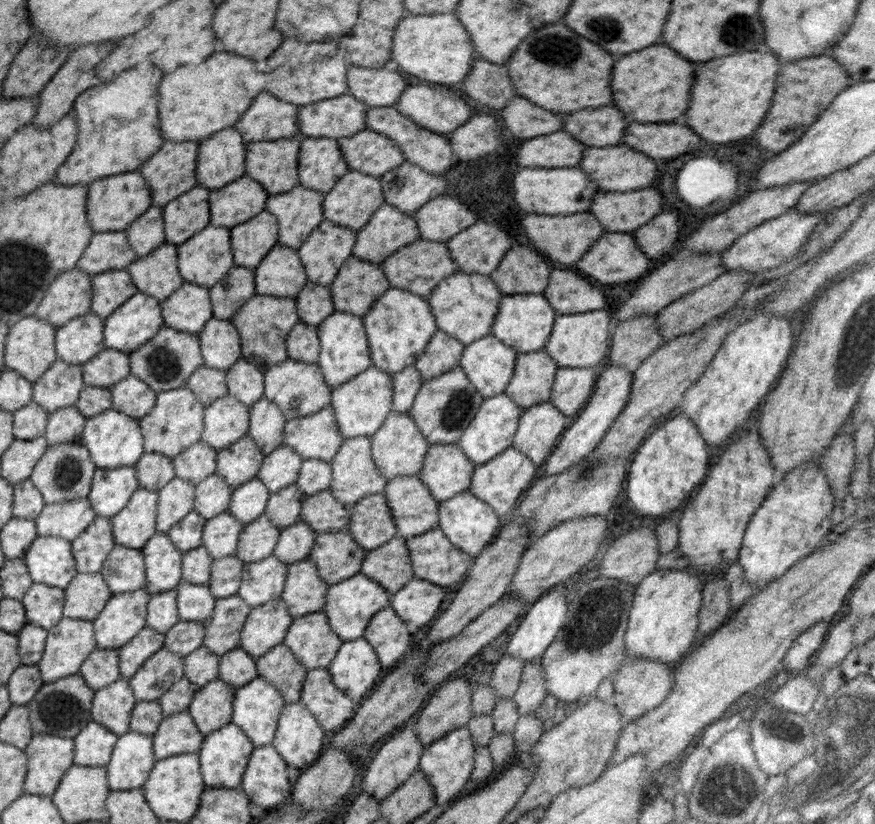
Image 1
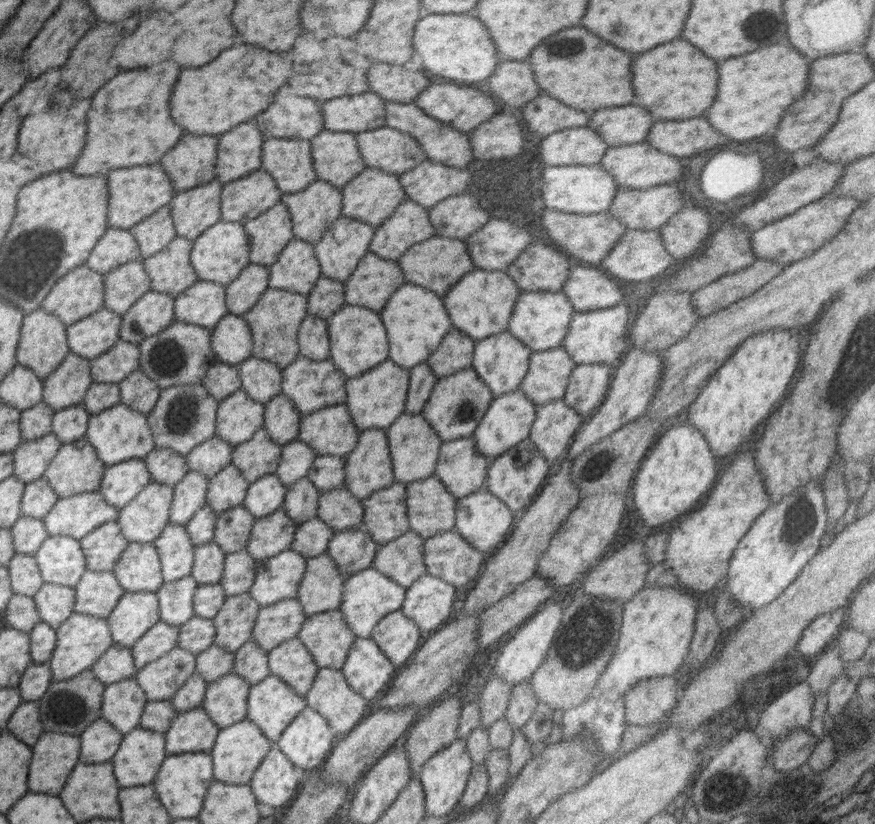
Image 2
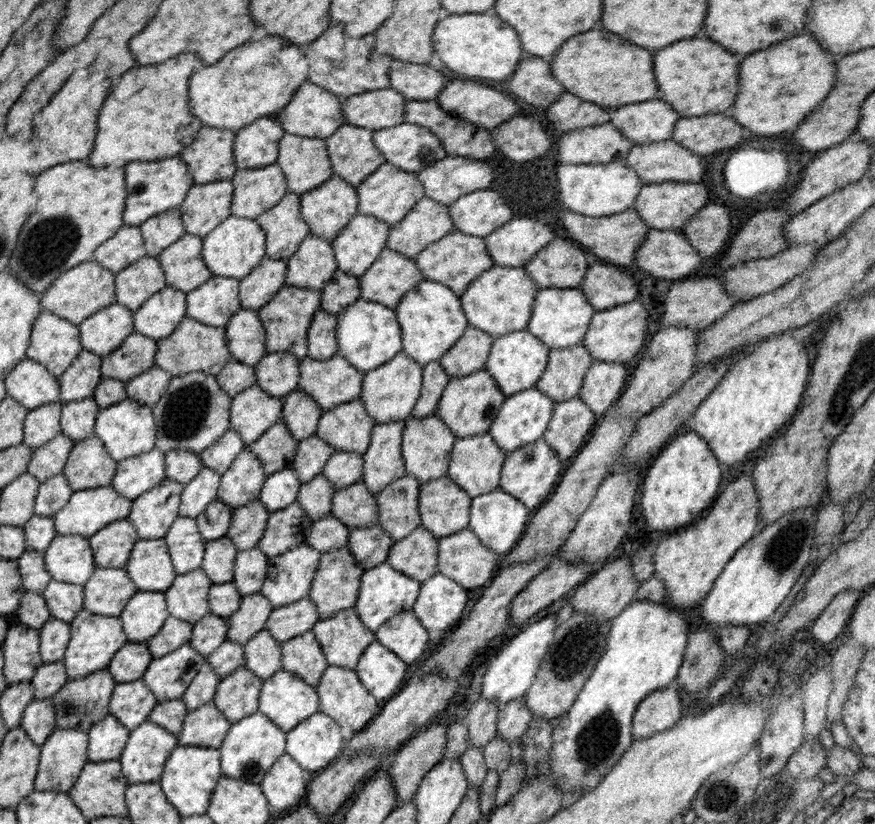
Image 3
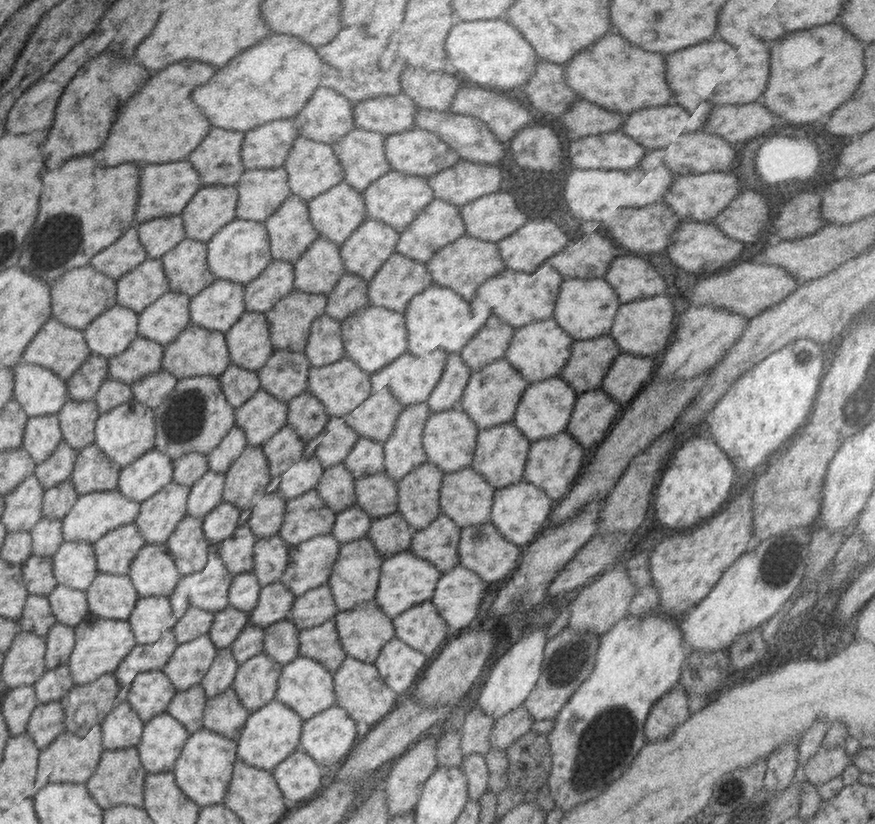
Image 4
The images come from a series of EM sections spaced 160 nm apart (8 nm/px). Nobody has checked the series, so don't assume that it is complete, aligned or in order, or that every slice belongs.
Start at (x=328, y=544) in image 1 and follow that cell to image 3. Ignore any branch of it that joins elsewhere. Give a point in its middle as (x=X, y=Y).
(x=370, y=546)

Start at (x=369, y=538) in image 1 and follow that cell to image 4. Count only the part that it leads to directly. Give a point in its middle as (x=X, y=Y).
(x=418, y=493)

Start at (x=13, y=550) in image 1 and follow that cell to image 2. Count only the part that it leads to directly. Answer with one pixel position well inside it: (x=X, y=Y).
(x=28, y=534)

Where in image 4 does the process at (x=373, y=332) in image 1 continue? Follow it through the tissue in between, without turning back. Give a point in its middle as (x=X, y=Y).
(x=440, y=321)

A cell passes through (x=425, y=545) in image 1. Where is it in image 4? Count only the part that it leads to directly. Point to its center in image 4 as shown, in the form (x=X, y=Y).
(x=481, y=549)

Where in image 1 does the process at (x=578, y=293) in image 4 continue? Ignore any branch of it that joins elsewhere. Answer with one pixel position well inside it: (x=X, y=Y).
(x=525, y=322)

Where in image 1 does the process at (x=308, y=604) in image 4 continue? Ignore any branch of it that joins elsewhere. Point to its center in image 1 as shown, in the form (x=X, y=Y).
(x=267, y=625)

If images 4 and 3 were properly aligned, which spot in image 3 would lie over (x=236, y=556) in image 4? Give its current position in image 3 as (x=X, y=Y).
(x=229, y=563)

